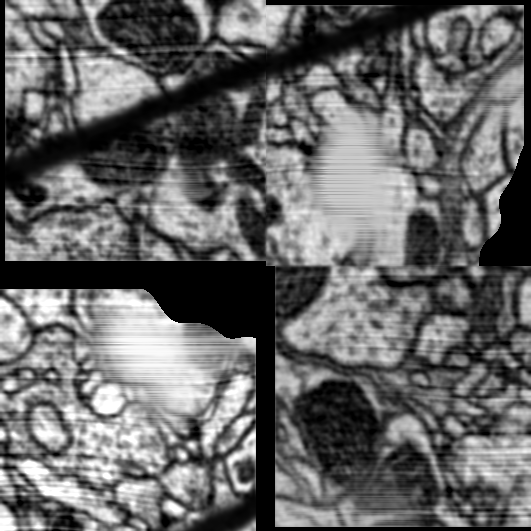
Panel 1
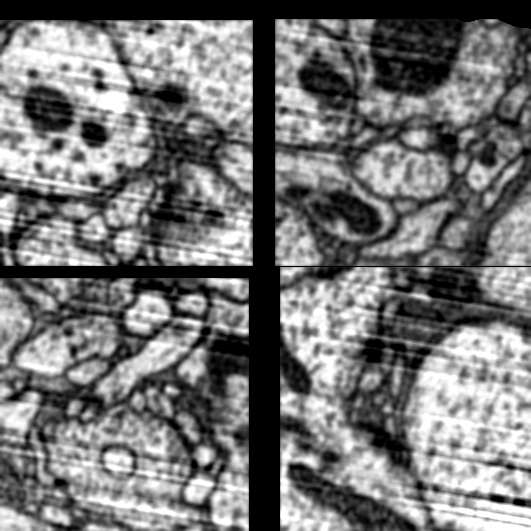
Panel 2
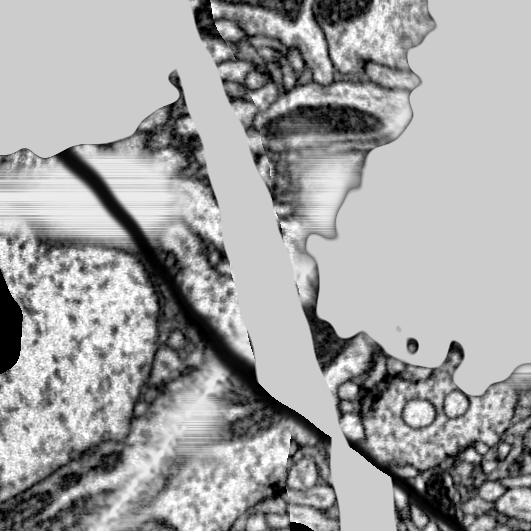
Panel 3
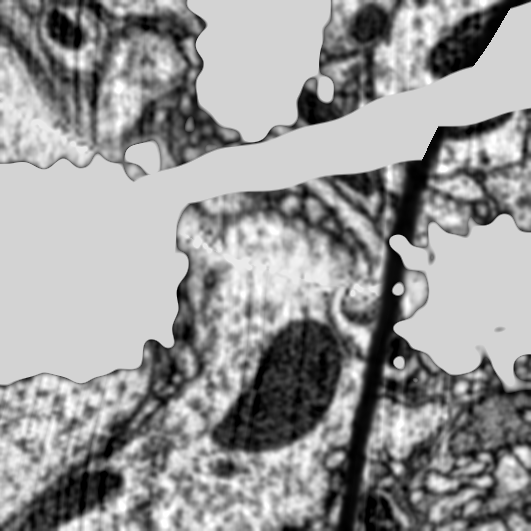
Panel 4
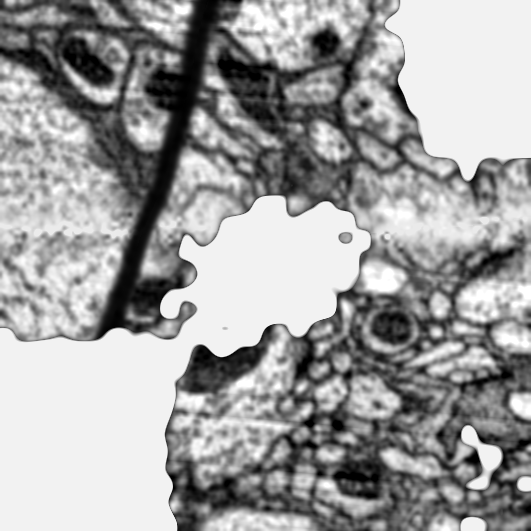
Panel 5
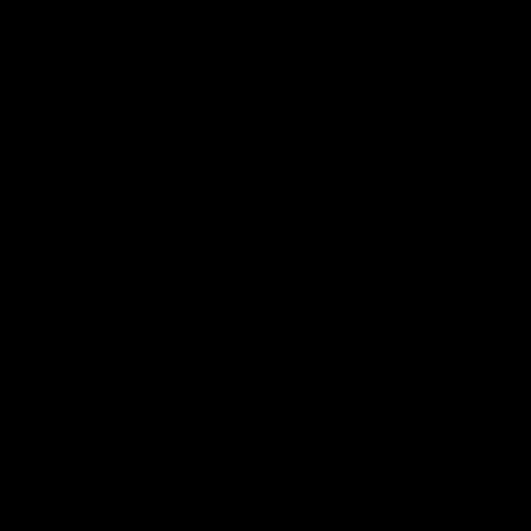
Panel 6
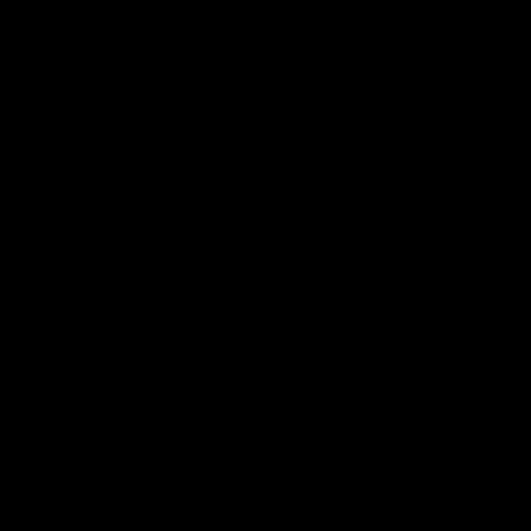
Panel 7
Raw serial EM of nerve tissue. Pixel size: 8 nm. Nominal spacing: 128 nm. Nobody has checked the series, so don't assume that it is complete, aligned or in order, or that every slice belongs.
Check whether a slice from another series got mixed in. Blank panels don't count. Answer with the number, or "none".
1

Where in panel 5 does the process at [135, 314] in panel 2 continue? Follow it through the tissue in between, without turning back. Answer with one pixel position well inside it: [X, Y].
[377, 278]

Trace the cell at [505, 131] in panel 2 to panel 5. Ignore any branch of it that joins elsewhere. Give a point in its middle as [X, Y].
[50, 36]

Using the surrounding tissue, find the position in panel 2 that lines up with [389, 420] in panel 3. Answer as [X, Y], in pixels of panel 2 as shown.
[153, 477]

